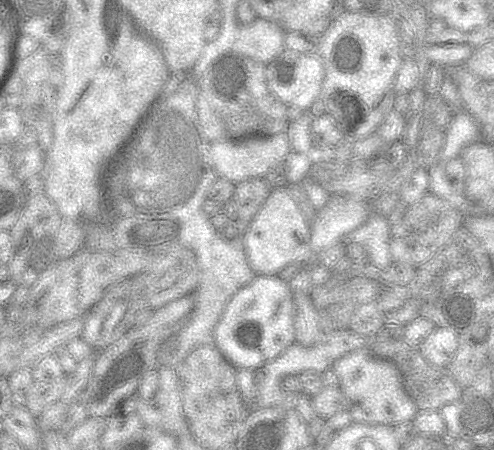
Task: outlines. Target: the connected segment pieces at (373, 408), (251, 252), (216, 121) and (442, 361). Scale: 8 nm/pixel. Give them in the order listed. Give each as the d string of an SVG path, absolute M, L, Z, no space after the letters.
M361 348L339 358L331 368L349 401L352 422L396 425L414 420L419 409L406 391L402 374L393 362L375 356L370 348Z
M272 189L248 229L242 234L247 261L256 275L277 275L286 265L300 262L311 267L319 263L311 247L310 225L284 189Z
M237 53L219 56L208 67L198 88L196 113L206 143L237 141L286 132L290 108L271 91L266 65Z
M436 326L419 348L429 362L448 367L456 355L458 346L457 331L448 327Z

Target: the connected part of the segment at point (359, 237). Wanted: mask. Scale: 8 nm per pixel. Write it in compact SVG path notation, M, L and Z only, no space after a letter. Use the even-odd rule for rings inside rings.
M372 211L367 221L346 235L346 239L360 243L368 262L381 270L387 270L392 263L389 249L390 224L388 219Z

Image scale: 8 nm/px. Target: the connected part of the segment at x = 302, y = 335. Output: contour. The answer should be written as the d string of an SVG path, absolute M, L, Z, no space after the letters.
M293 293L295 342L303 346L313 346L320 339L322 330L319 317L310 294Z

